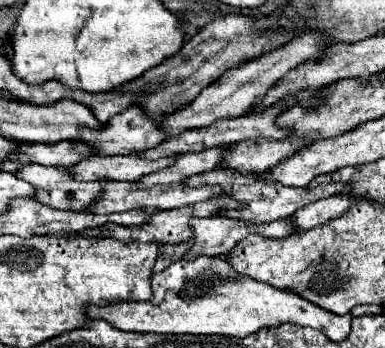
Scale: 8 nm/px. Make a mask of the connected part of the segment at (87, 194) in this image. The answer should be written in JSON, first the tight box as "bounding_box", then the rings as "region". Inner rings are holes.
{"bounding_box":[17,163,107,211],"region":[[[29,163],[19,169],[17,175],[35,187],[35,197],[39,203],[47,203],[55,209],[73,209],[83,211],[91,205],[99,195],[101,187],[107,181],[75,181],[67,175],[65,169],[59,167],[43,167]]]}

